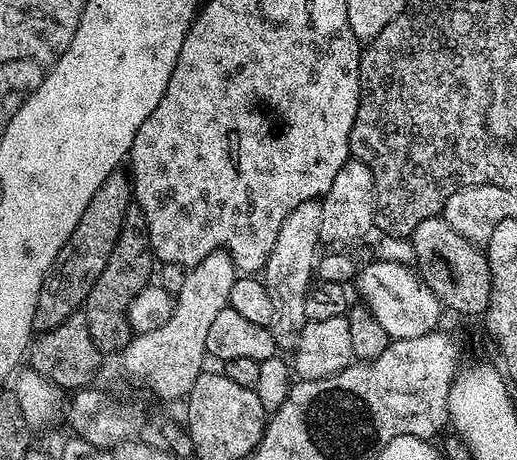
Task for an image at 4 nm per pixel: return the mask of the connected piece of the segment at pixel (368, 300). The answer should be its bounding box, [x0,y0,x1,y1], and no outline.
[357,260,441,340]

